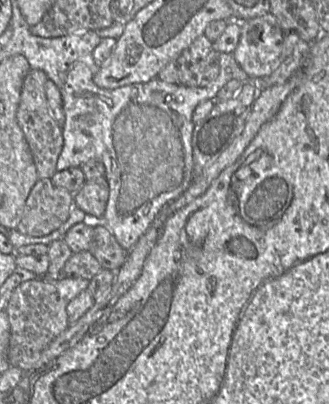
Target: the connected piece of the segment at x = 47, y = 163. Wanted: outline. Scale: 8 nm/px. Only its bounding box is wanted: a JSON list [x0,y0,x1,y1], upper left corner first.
[16,69,64,179]

